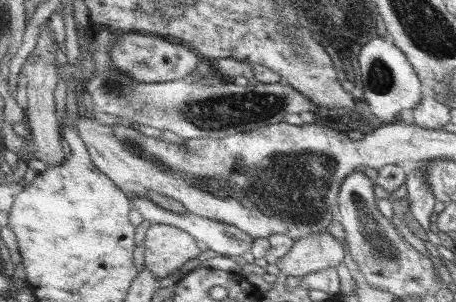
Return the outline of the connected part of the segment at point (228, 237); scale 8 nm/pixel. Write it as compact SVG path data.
M130 196L128 201L130 202L130 205L140 213L142 219L146 219L150 224L159 223L160 225L164 224L177 227L184 231L184 233L191 235L195 241L204 243L209 251L217 253L218 256L237 260L237 258L239 258L243 253L249 251L250 246L252 245L254 237L242 233L239 229L236 229L236 227L228 225L227 223L198 217L197 215L192 215L190 213L174 213L170 210L166 211L164 208L158 207L155 203L149 201L148 198Z

